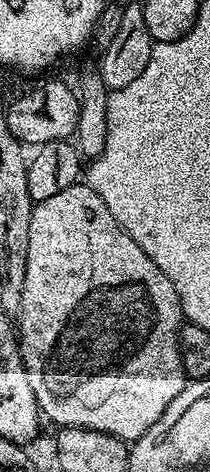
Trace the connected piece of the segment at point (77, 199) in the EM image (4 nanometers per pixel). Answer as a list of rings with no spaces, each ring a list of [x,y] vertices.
[[[77,183],[58,191],[58,195],[50,195],[44,201],[33,204],[30,215],[30,252],[26,254],[26,283],[22,286],[22,307],[18,318],[18,340],[20,357],[26,367],[26,375],[30,379],[30,387],[34,391],[34,399],[38,403],[41,414],[48,417],[56,427],[79,427],[97,429],[117,437],[119,441],[131,443],[137,441],[158,419],[162,419],[162,411],[174,403],[174,399],[183,391],[186,374],[180,358],[180,327],[186,318],[182,311],[182,303],[178,299],[178,291],[174,291],[174,283],[158,271],[158,263],[130,239],[130,235],[110,215],[110,207],[102,203],[102,199],[86,183]]]

